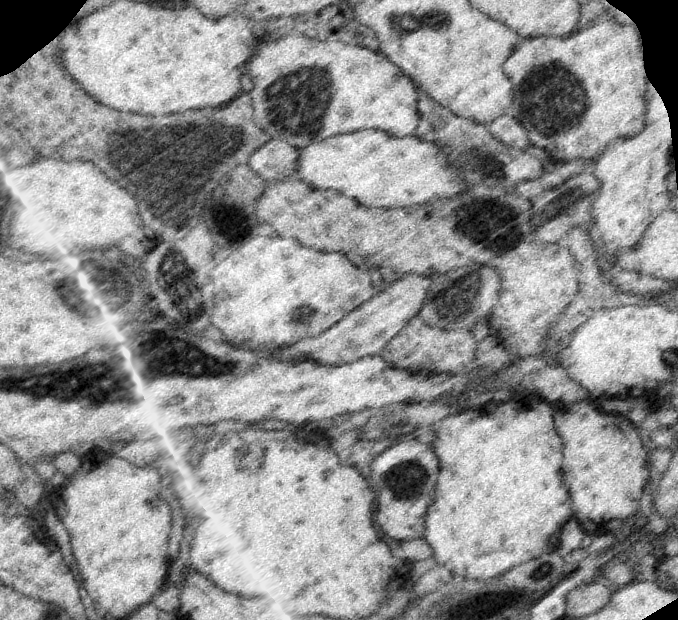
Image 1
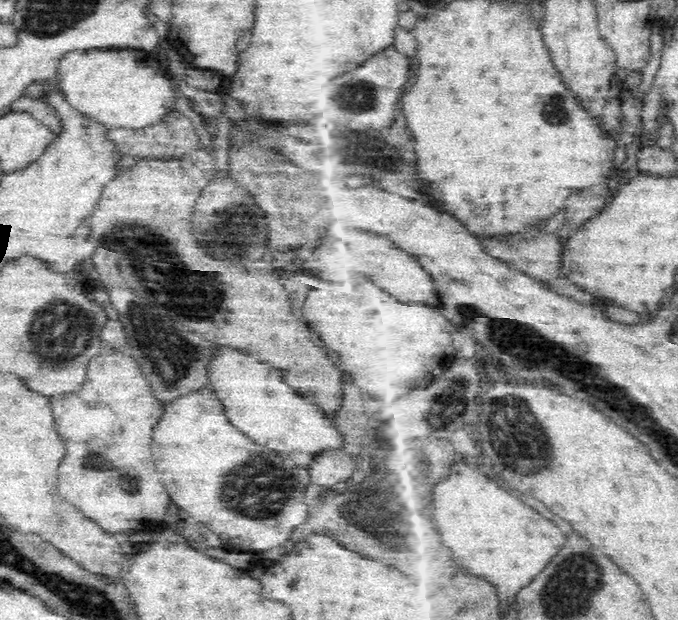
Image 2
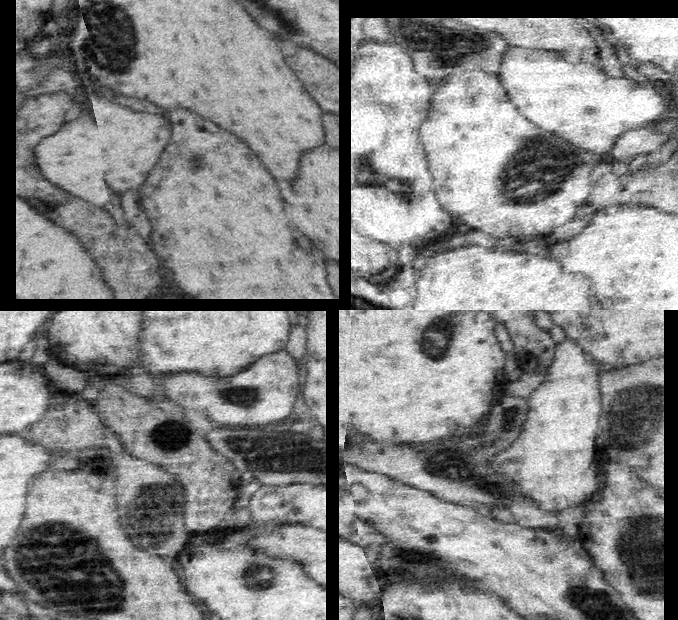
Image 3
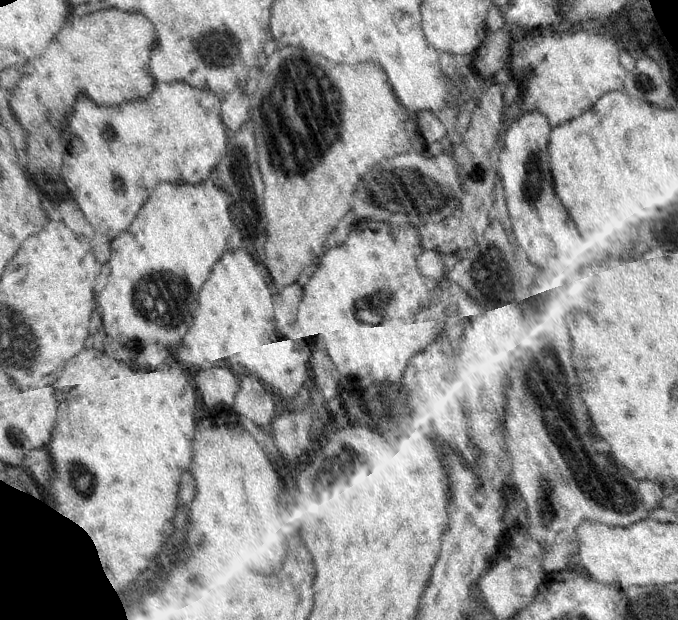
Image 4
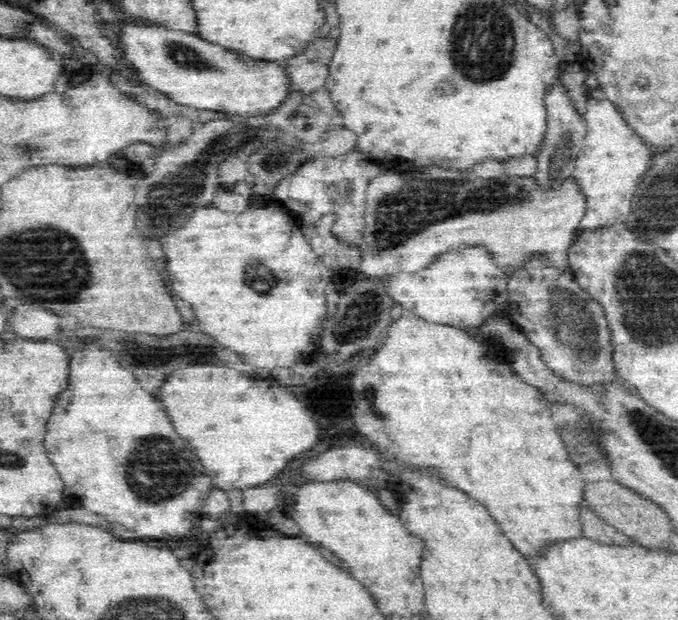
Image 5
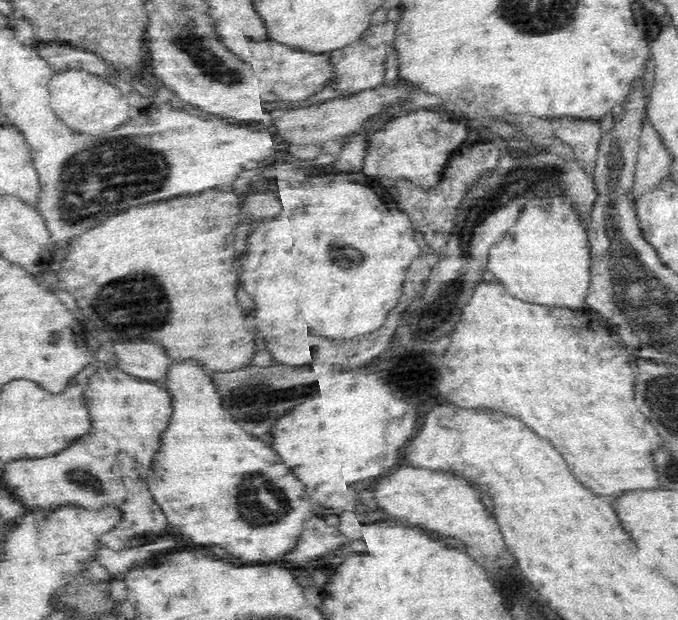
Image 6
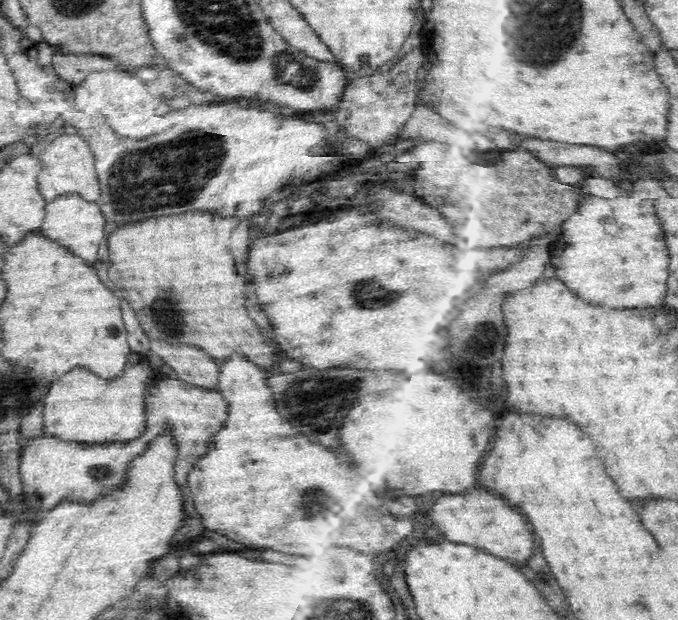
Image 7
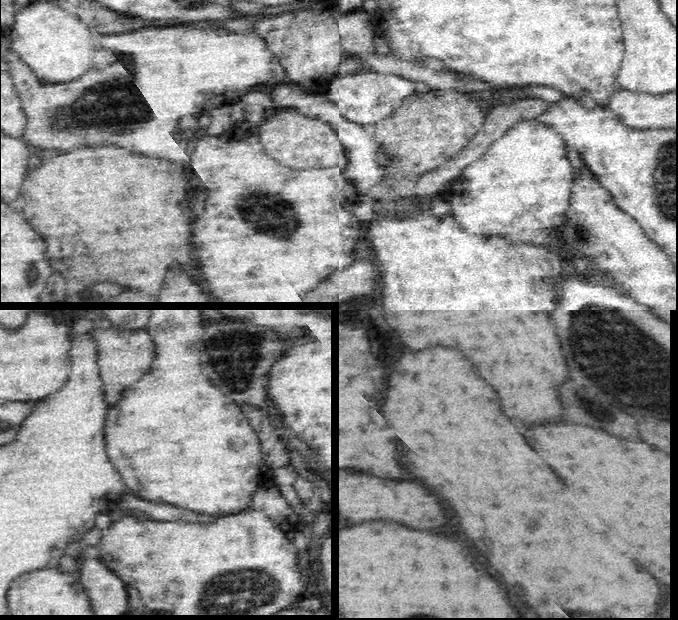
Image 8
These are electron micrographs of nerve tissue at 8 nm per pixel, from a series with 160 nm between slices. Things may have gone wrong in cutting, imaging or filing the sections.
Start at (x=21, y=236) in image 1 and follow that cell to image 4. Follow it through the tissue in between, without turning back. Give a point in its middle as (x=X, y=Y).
(x=236, y=487)

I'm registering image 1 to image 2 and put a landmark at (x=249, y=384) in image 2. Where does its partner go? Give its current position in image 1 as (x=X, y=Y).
(x=370, y=180)

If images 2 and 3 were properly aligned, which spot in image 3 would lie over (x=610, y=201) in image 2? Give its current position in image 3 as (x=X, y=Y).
(x=504, y=420)

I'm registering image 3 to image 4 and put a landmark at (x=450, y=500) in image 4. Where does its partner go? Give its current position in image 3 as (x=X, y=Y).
(x=469, y=566)

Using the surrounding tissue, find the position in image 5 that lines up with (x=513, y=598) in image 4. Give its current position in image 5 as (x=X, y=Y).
(x=577, y=325)

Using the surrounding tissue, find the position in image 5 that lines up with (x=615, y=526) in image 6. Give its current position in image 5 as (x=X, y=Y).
(x=516, y=566)

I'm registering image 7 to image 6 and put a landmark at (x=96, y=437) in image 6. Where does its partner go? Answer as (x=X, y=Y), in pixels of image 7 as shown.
(x=140, y=442)

